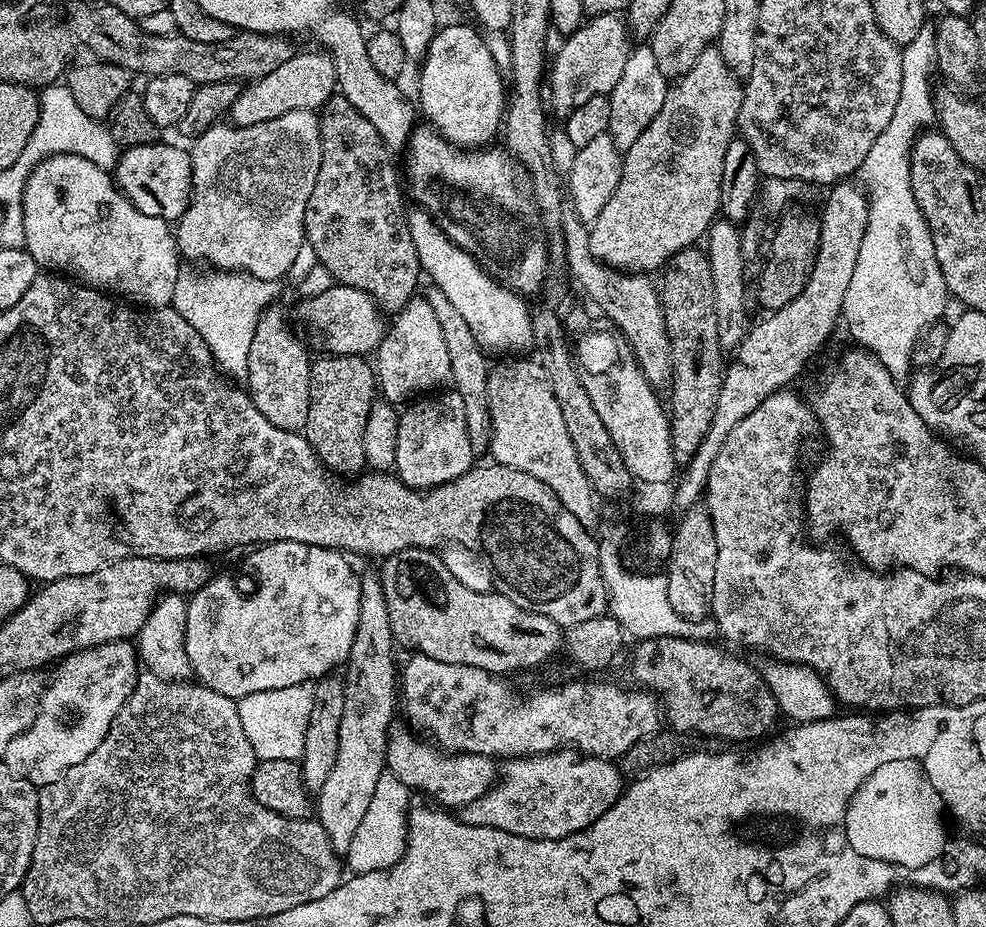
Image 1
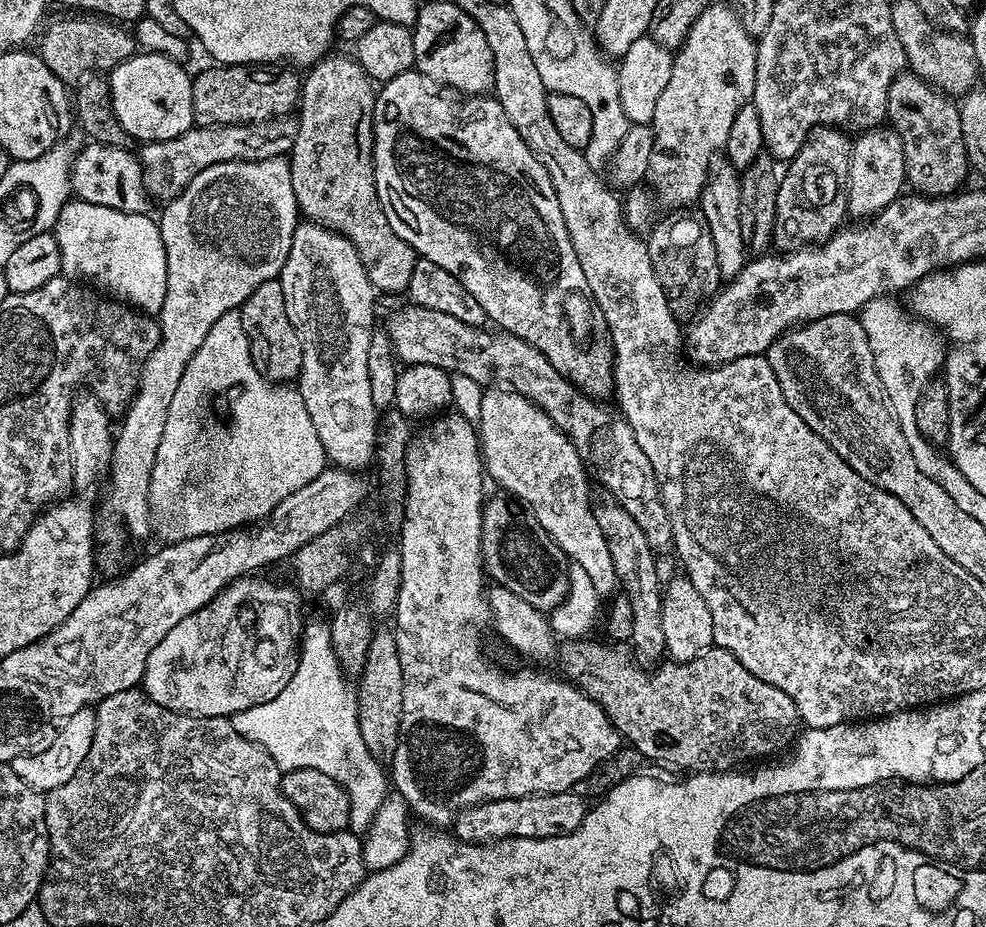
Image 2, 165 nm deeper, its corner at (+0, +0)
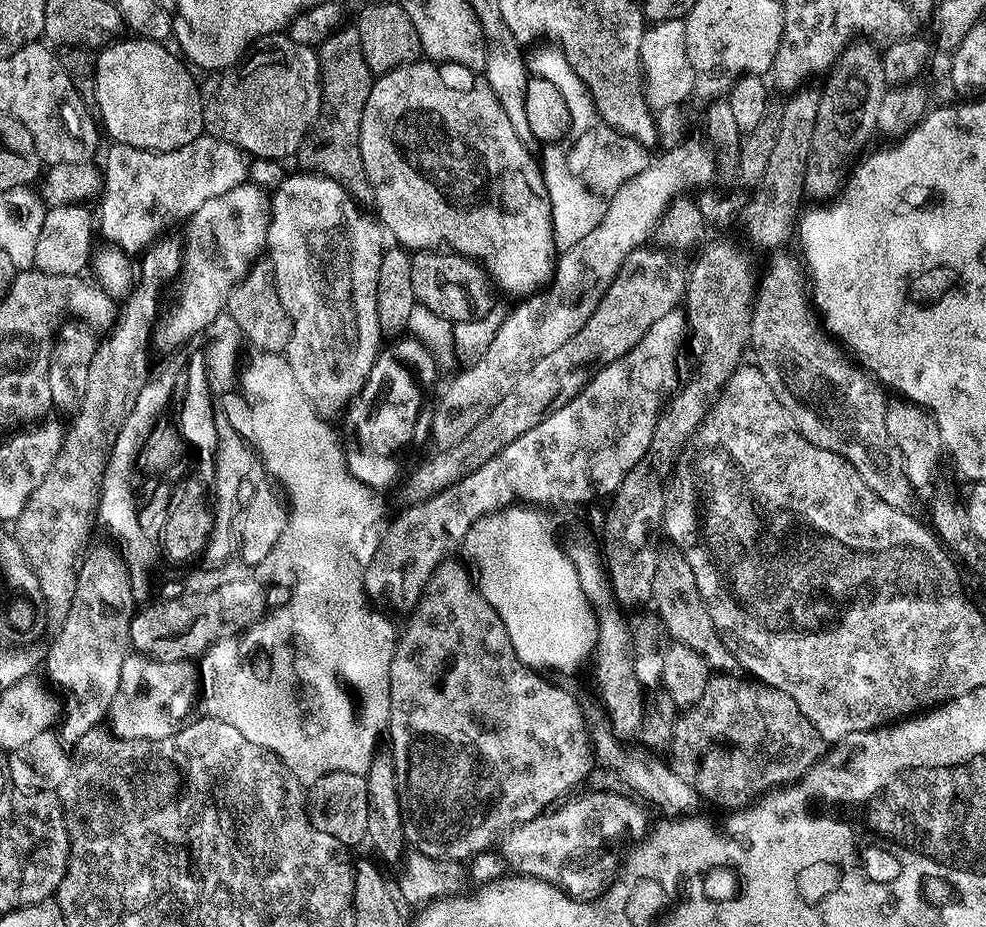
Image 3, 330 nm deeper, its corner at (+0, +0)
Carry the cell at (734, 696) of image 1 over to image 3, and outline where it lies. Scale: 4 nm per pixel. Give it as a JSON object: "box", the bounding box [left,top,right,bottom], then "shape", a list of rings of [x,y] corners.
{"box":[670,674,826,810],"shape":[[[716,674],[711,677],[706,686],[706,694],[702,694],[702,698],[695,706],[687,709],[677,719],[676,728],[672,731],[672,742],[670,745],[670,753],[672,752],[672,760],[670,767],[676,771],[678,778],[682,778],[686,783],[691,784],[700,797],[705,801],[709,800],[712,804],[721,804],[727,810],[743,810],[753,803],[755,796],[763,797],[765,794],[781,787],[796,783],[803,780],[811,771],[815,764],[820,763],[826,752],[825,741],[820,739],[818,730],[814,730],[814,726],[806,718],[806,714],[802,714],[802,710],[798,710],[798,702],[794,702],[794,698],[790,698],[790,694],[779,692],[776,688],[769,688],[767,684],[753,682],[751,679],[743,678],[739,680],[736,674]]]}

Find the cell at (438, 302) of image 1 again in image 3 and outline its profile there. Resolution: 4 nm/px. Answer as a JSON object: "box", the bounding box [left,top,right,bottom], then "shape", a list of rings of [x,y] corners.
{"box":[410,250,493,324],"shape":[[[416,250],[411,257],[410,282],[414,284],[417,304],[457,324],[481,320],[493,308],[490,277],[475,260],[448,250]]]}

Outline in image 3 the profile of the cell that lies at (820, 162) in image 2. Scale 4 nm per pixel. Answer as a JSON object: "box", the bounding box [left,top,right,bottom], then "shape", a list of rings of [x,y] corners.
{"box":[804,38,886,197],"shape":[[[867,38],[853,40],[841,52],[826,79],[824,88],[819,89],[818,118],[812,135],[812,152],[808,155],[808,169],[804,174],[804,190],[809,197],[831,197],[842,184],[840,163],[844,156],[851,152],[863,153],[864,143],[871,138],[872,132],[877,131],[878,108],[886,91],[881,49]]]}

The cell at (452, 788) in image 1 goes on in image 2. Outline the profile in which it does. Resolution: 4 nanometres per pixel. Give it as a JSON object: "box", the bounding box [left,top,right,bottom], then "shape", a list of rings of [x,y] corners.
{"box":[454,790,585,844],"shape":[[[575,790],[491,800],[459,812],[454,821],[454,832],[459,839],[467,840],[469,844],[490,844],[497,840],[511,840],[514,836],[550,838],[573,832],[582,822],[585,811],[585,797],[578,795]]]}

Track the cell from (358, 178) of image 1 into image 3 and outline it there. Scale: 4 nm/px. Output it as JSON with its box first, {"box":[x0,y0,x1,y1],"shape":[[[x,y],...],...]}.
{"box":[298,26,374,197],"shape":[[[354,26],[339,28],[330,38],[326,38],[326,42],[320,44],[318,55],[320,58],[320,99],[318,101],[320,113],[317,116],[315,113],[314,123],[300,146],[298,160],[304,163],[301,165],[305,169],[315,172],[317,176],[325,176],[344,185],[353,196],[367,197],[370,189],[360,153],[360,123],[366,98],[370,98],[374,73],[370,70],[370,66],[366,66],[366,58],[362,54],[362,42],[358,42],[358,30]]]}

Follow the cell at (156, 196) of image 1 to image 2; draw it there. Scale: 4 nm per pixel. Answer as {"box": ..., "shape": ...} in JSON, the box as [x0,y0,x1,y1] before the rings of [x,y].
{"box":[70,143,150,214],"shape":[[[85,143],[72,163],[70,192],[77,200],[94,202],[98,206],[110,206],[114,210],[133,214],[149,211],[150,197],[148,188],[144,185],[144,171],[137,153],[127,148]]]}

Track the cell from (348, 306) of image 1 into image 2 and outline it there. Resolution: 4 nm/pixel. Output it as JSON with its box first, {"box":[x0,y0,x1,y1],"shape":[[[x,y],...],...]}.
{"box":[386,305,494,376],"shape":[[[406,305],[405,310],[396,311],[386,324],[386,331],[401,365],[425,364],[443,368],[449,374],[488,376],[492,372],[492,339],[494,331],[481,330],[454,318],[452,314],[437,308]]]}

